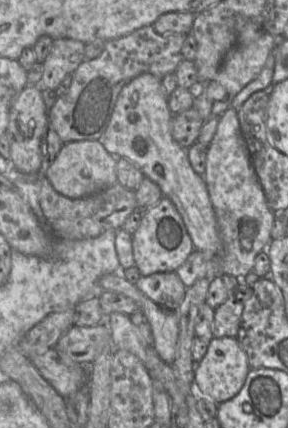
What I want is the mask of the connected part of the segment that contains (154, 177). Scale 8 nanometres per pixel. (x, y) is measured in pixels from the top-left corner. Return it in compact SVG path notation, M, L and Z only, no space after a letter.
M145 73L135 77L121 89L108 126L98 141L109 154L129 160L145 178L158 185L181 215L194 250L215 255L222 244L216 214L204 178L191 167L187 149L172 137L168 97L155 76Z

